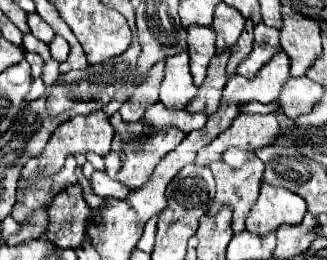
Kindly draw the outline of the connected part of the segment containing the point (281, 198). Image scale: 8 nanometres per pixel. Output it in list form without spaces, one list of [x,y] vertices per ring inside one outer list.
[[[262,185],[260,195],[246,217],[246,229],[256,235],[266,235],[276,231],[280,225],[296,225],[304,219],[306,201],[284,187]]]

